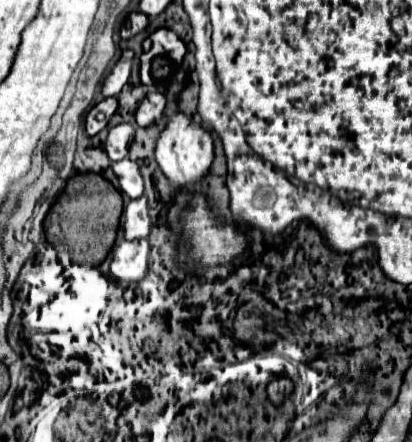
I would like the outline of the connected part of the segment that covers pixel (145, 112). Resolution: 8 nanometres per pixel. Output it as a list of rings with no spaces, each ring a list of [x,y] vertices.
[[[159,92],[157,94],[147,94],[145,100],[141,102],[139,110],[135,112],[137,124],[143,126],[143,128],[157,124],[163,118],[163,114],[165,114],[165,104],[167,102],[165,102],[163,94],[159,94]]]

